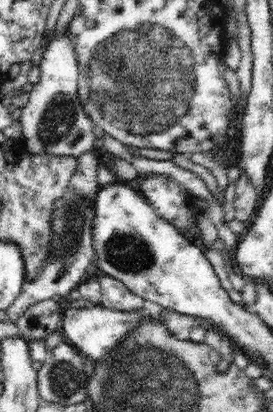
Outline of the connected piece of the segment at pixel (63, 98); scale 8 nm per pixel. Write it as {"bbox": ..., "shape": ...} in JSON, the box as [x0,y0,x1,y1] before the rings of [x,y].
{"bbox":[19,26,94,156],"shape":[[[68,26],[64,32],[56,28],[45,35],[45,49],[38,64],[39,82],[33,85],[30,102],[22,108],[19,119],[24,145],[30,154],[81,156],[94,149],[94,123],[81,106],[78,95],[79,62]]]}

